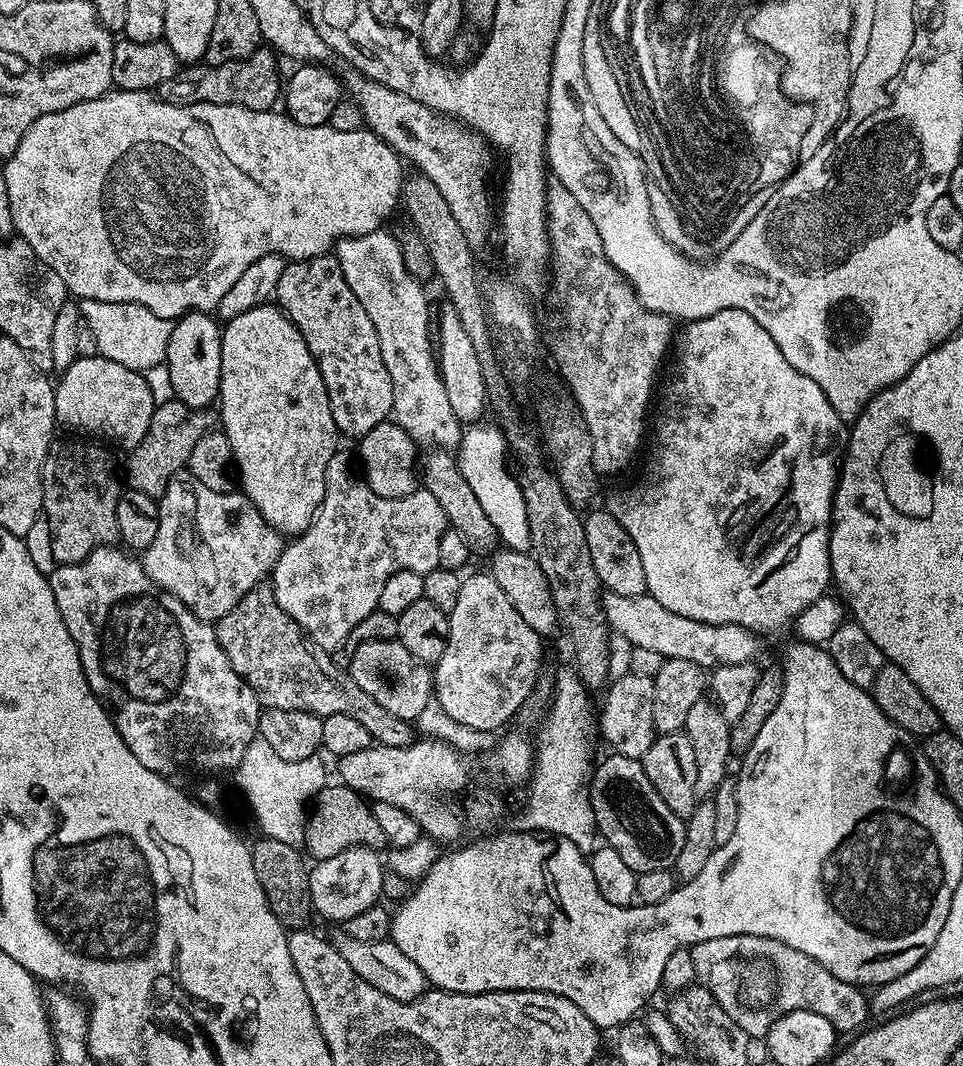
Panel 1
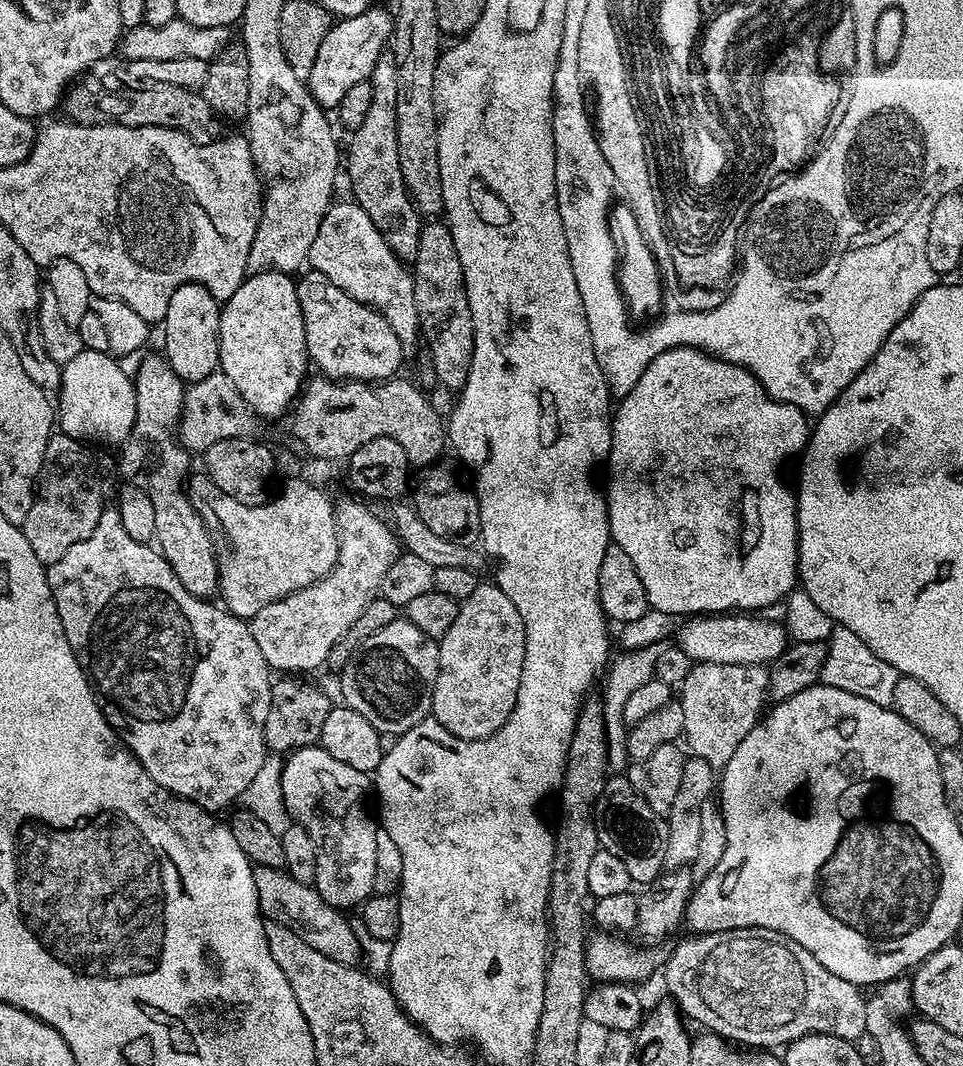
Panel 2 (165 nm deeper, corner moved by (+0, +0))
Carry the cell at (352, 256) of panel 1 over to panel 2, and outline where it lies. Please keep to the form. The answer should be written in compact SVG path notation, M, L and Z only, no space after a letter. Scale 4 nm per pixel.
M355 202L333 203L314 234L314 246L310 246L307 267L330 278L350 298L370 304L390 322L390 330L398 334L400 343L411 346L422 336L422 317L416 305L416 277L409 265L397 256L386 238L370 222L370 214Z

